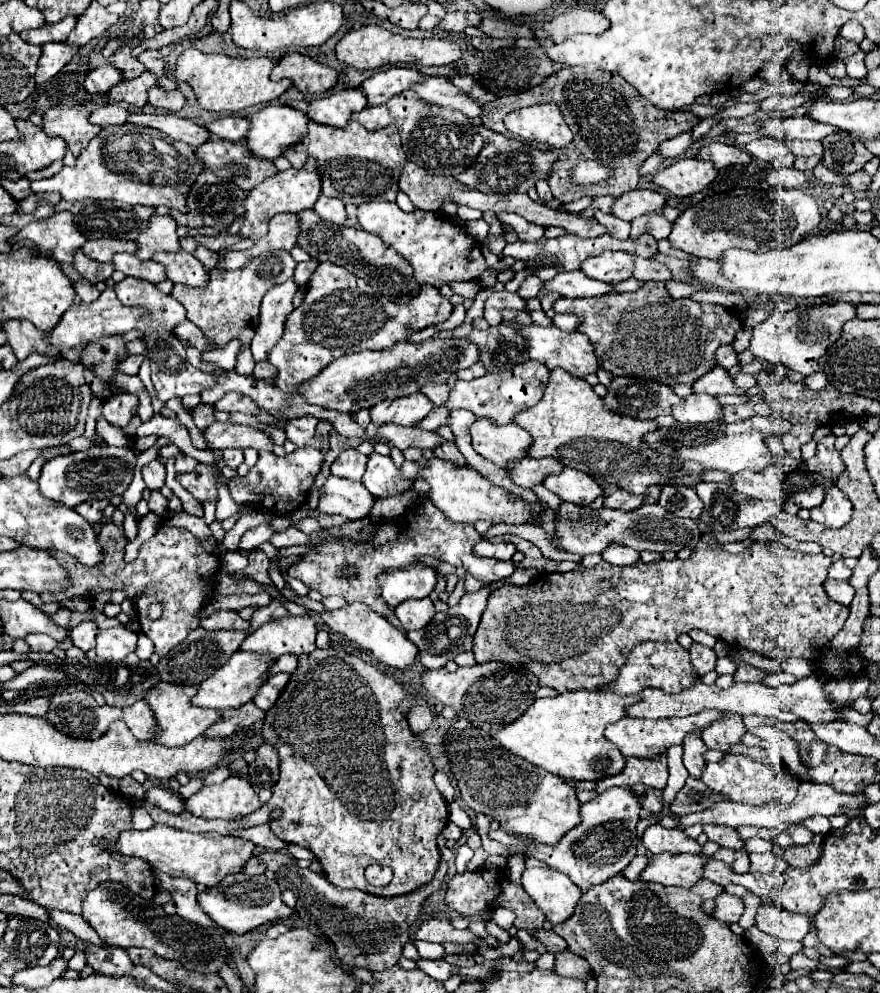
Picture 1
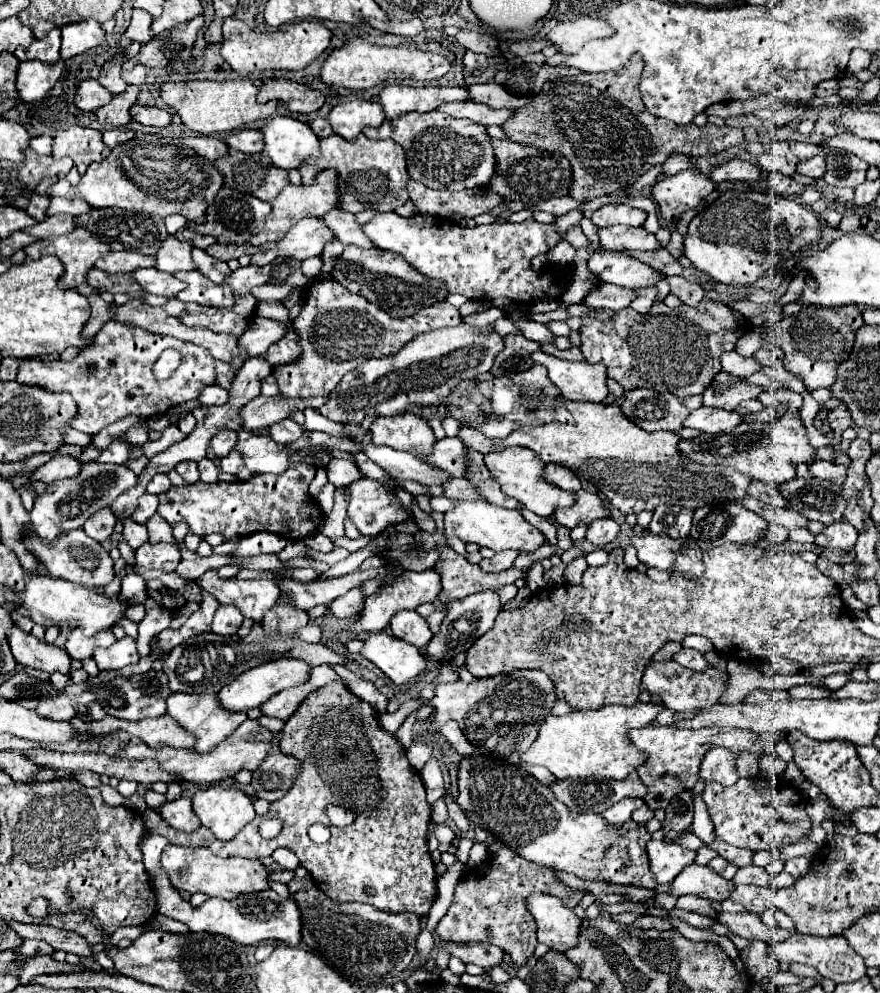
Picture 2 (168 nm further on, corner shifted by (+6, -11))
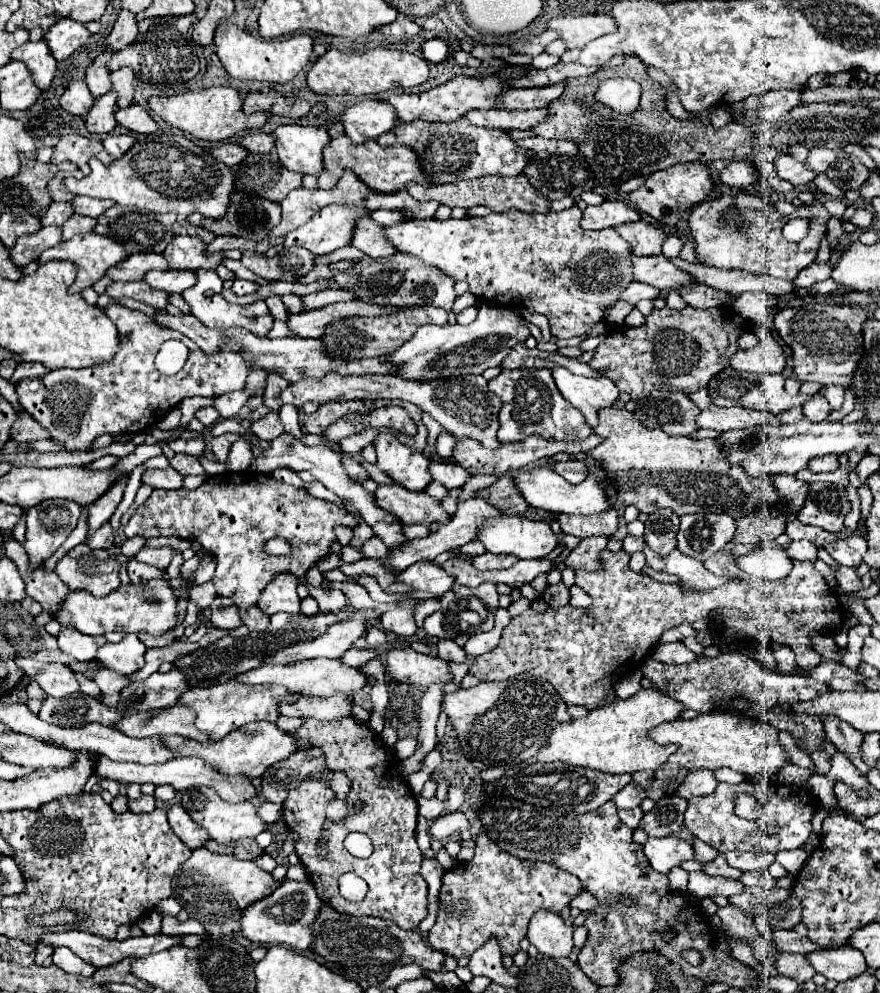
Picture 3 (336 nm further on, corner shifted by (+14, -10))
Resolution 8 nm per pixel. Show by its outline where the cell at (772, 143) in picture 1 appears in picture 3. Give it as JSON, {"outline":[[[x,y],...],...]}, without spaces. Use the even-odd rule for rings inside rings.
{"outline":[[[782,154],[782,156],[776,160],[776,170],[778,170],[780,178],[792,182],[794,186],[808,184],[808,182],[814,180],[814,172],[810,170],[808,164],[798,162],[798,160],[794,160],[792,156],[786,156],[786,154]]]}

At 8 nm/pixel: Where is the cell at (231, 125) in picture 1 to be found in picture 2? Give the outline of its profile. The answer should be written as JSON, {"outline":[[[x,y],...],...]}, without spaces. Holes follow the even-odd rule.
{"outline":[[[242,129],[232,133],[226,139],[226,145],[234,151],[242,151],[242,153],[260,153],[262,151],[262,133],[260,131],[250,131],[250,129]]]}

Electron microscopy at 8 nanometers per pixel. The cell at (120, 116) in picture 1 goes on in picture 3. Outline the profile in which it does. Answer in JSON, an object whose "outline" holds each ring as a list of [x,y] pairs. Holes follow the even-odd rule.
{"outline":[[[122,132],[122,134],[106,134],[102,144],[106,148],[106,152],[112,156],[112,160],[122,158],[132,146],[134,146],[136,138],[132,132]]]}

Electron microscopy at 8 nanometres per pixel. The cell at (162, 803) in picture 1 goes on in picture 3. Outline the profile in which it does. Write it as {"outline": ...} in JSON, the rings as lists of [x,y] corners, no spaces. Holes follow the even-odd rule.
{"outline":[[[180,804],[170,806],[170,810],[168,810],[168,822],[170,822],[174,834],[176,834],[190,850],[202,848],[202,846],[208,842],[208,838],[210,838],[208,832],[206,832],[204,828],[200,828]]]}

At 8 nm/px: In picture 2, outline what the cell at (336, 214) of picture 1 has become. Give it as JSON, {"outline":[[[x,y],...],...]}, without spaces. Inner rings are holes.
{"outline":[[[332,209],[328,211],[322,221],[326,223],[326,227],[332,229],[332,233],[340,239],[342,245],[356,245],[356,247],[374,247],[370,243],[370,239],[366,239],[366,235],[362,233],[360,225],[356,223],[354,215],[350,213],[344,213],[344,211],[338,211],[338,209]]]}

